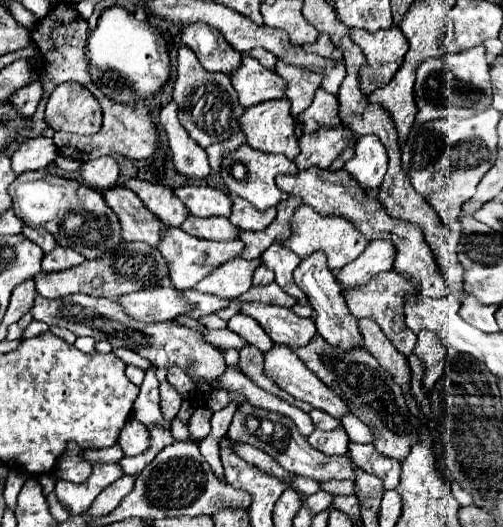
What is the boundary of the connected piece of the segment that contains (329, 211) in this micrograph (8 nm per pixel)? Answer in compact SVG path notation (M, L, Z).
M309 167L307 171L299 171L295 177L291 177L291 175L281 177L279 175L277 185L285 193L299 195L303 199L303 203L313 207L319 215L345 217L347 221L357 225L357 229L369 241L373 241L373 239L393 241L393 245L397 249L395 259L393 259L395 271L417 279L419 281L419 293L423 293L423 295L427 293L427 289L431 289L431 293L437 289L437 263L433 261L433 255L423 241L421 229L417 225L407 223L407 221L399 221L399 219L389 217L385 213L385 209L375 199L367 197L365 191L357 185L357 181L353 177L349 177L349 173L345 173L343 169L341 171L329 171L329 169Z

